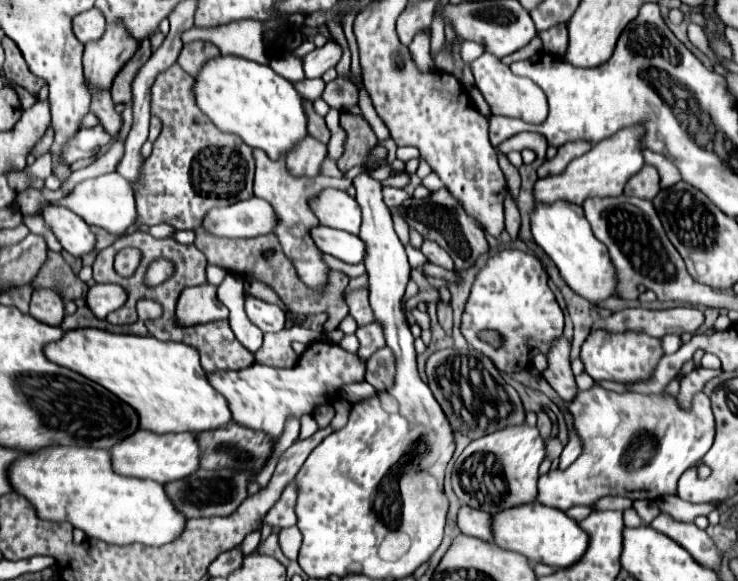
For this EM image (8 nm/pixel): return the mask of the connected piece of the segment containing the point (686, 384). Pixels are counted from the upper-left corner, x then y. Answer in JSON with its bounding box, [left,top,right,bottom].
[677,368,721,408]

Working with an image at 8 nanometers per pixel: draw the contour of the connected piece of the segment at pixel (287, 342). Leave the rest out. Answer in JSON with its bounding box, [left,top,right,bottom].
[253,326,323,368]

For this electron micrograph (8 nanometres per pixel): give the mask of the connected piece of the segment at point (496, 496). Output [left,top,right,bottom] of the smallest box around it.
[453,426,545,512]

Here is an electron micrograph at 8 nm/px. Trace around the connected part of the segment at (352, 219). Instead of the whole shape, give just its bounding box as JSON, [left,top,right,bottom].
[309,188,361,234]

